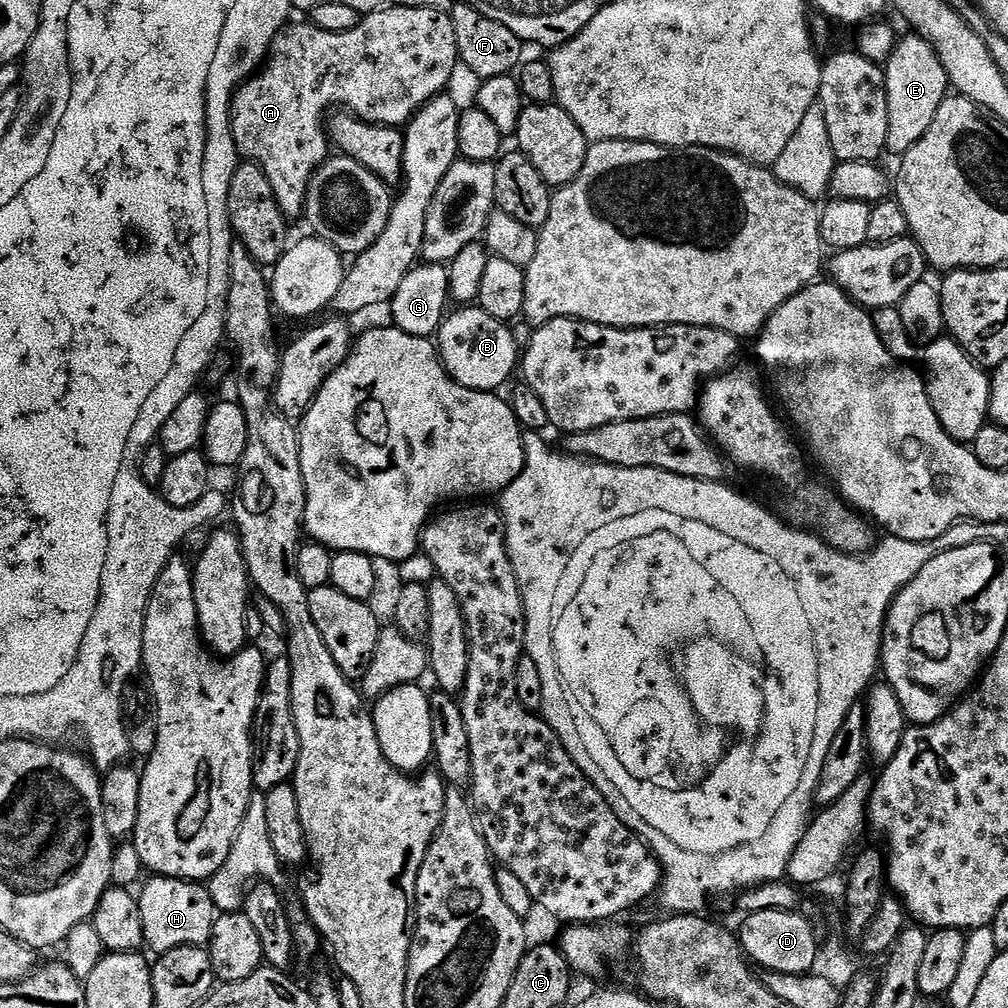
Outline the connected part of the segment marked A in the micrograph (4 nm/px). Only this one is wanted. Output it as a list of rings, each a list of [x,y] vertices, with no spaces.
[[[377,8],[350,30],[341,32],[327,32],[315,28],[311,22],[292,22],[272,39],[270,55],[263,67],[235,89],[231,101],[233,140],[239,155],[258,165],[266,174],[270,190],[274,190],[274,198],[285,218],[300,218],[304,215],[308,179],[330,155],[325,124],[329,110],[339,106],[371,124],[404,126],[421,105],[447,89],[444,87],[455,68],[458,68],[456,39],[448,12],[433,8]]]

